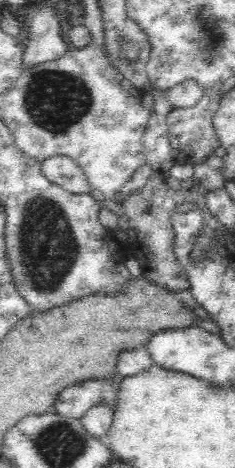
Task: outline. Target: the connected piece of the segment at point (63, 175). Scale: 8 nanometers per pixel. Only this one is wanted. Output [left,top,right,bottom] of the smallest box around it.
[41,154,90,194]

